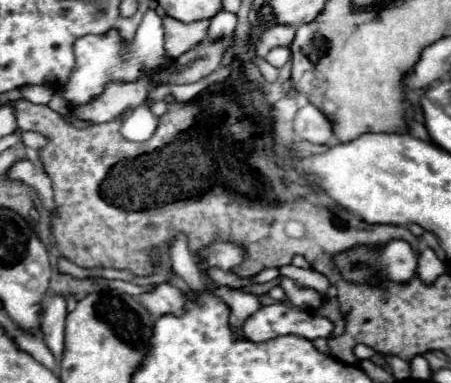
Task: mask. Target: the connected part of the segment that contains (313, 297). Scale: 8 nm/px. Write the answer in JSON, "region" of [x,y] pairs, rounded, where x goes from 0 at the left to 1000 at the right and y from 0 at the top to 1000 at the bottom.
{"region":[[[625,723],[621,749],[630,755],[639,786],[643,786],[652,802],[661,802],[661,807],[701,812],[701,807],[710,807],[710,796],[714,796],[714,770],[710,770],[705,760],[692,760],[692,755],[665,755],[665,749],[652,744],[647,728]]]}

